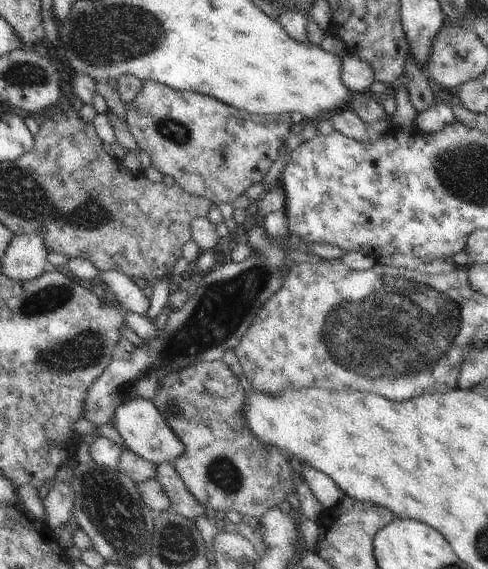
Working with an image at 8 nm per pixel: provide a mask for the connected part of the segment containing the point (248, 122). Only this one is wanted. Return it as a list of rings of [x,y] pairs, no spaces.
[[[142,81],[142,89],[134,100],[126,104],[124,119],[139,146],[139,151],[147,152],[152,166],[163,175],[173,176],[187,192],[208,198],[213,205],[232,203],[245,194],[255,182],[262,178],[279,158],[279,147],[291,136],[291,113],[282,115],[249,114],[237,110],[214,96],[193,91],[172,89],[157,81]]]

